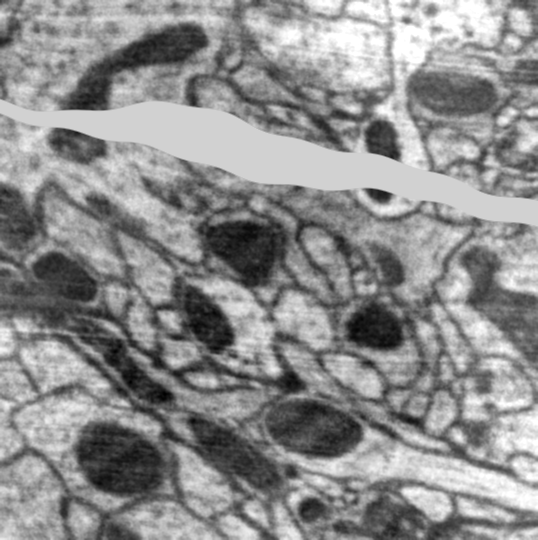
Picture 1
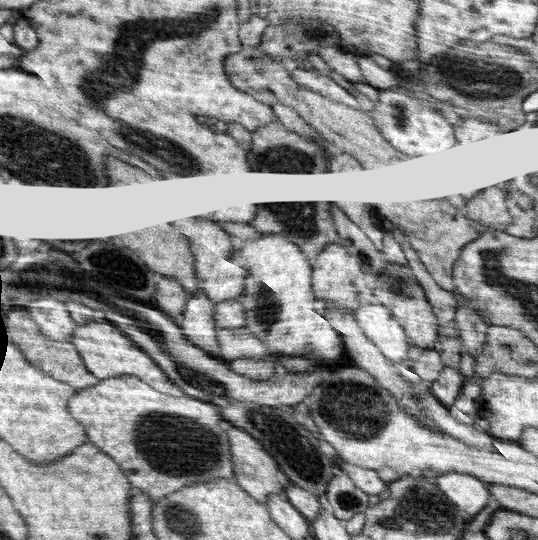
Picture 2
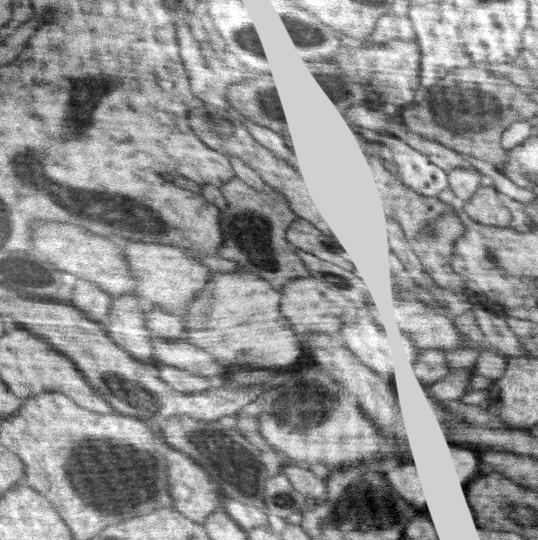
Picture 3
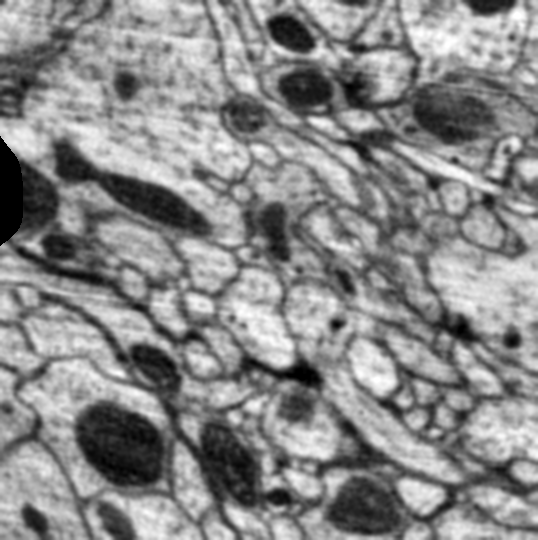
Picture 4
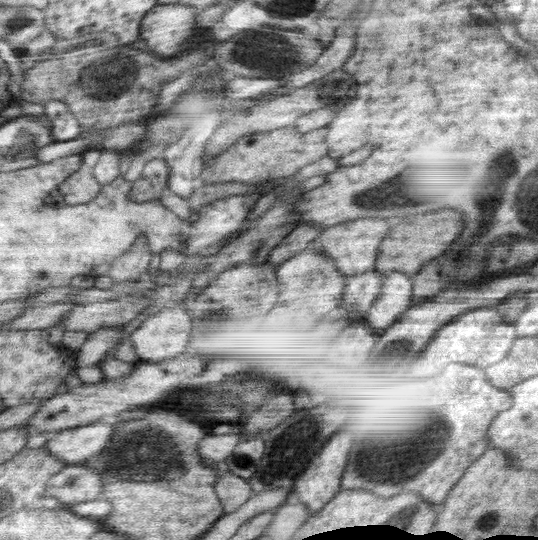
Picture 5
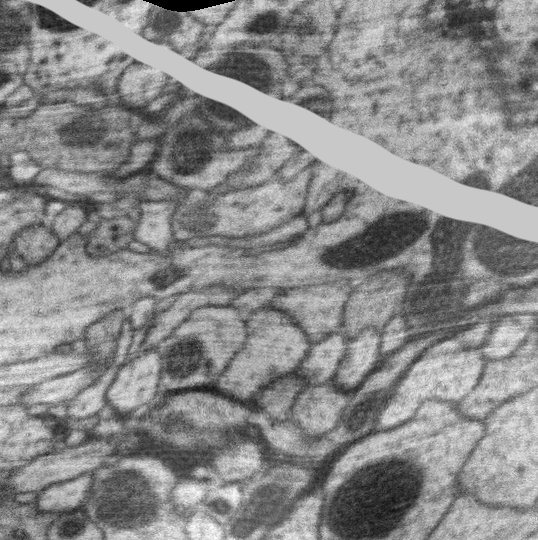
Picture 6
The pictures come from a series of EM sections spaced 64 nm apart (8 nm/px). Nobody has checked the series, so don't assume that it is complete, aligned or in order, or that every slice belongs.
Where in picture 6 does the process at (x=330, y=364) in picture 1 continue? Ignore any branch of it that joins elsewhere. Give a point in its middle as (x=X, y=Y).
(x=134, y=385)

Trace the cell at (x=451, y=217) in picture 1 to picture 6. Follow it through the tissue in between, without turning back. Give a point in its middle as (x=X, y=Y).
(x=31, y=246)

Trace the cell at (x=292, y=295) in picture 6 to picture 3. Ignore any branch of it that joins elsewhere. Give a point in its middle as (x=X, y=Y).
(x=169, y=277)

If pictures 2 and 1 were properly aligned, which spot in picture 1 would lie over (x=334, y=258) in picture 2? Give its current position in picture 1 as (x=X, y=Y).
(x=297, y=311)

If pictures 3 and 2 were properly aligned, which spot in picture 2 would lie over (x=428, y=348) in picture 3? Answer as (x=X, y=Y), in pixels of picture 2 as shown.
(x=426, y=348)

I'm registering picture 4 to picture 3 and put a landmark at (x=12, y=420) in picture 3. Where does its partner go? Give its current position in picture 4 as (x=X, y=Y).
(x=29, y=374)

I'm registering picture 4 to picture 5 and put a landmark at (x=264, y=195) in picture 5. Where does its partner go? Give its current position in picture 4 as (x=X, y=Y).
(x=291, y=219)

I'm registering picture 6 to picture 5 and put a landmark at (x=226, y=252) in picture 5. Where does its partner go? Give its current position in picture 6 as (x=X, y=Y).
(x=199, y=291)

